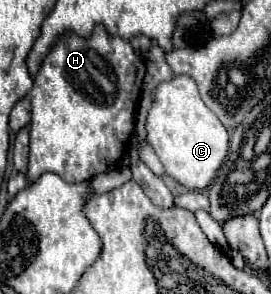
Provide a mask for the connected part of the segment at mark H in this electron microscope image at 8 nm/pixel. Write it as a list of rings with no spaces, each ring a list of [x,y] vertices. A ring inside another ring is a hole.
[[[95,25],[89,37],[79,37],[73,31],[65,31],[53,49],[41,61],[35,75],[31,97],[31,125],[29,125],[29,167],[27,177],[37,181],[39,175],[51,171],[63,177],[67,183],[83,183],[97,173],[111,171],[119,165],[119,159],[129,149],[129,137],[133,133],[135,105],[143,87],[145,63],[135,55],[129,41],[109,35],[103,25]]]

